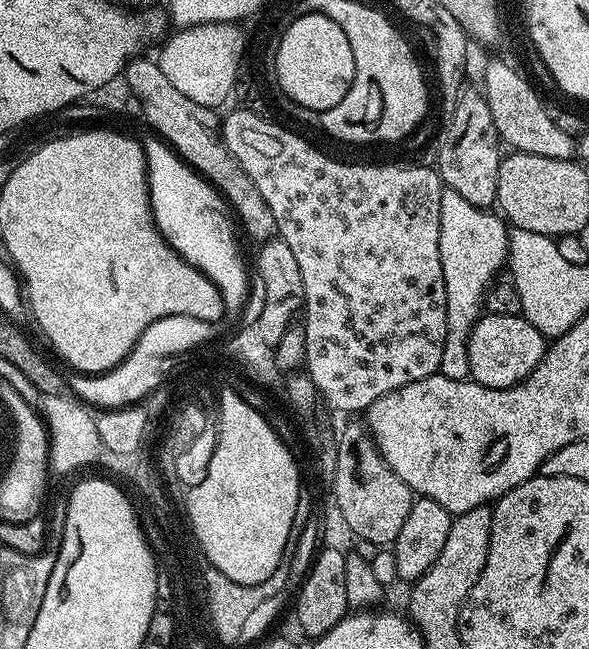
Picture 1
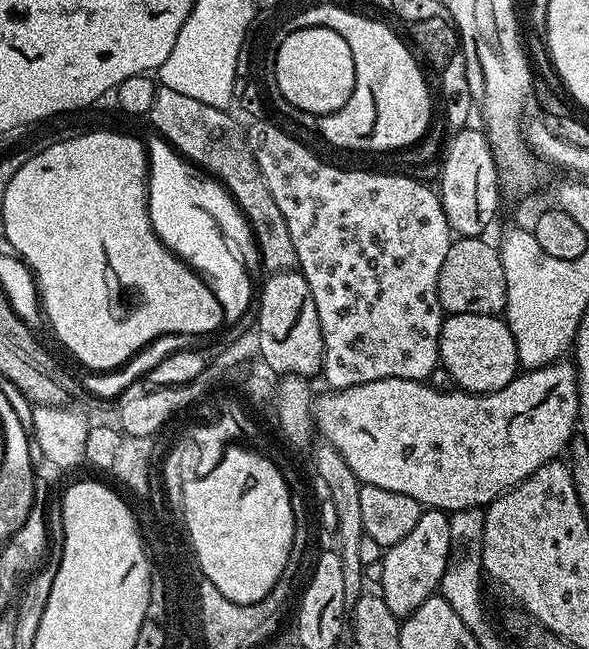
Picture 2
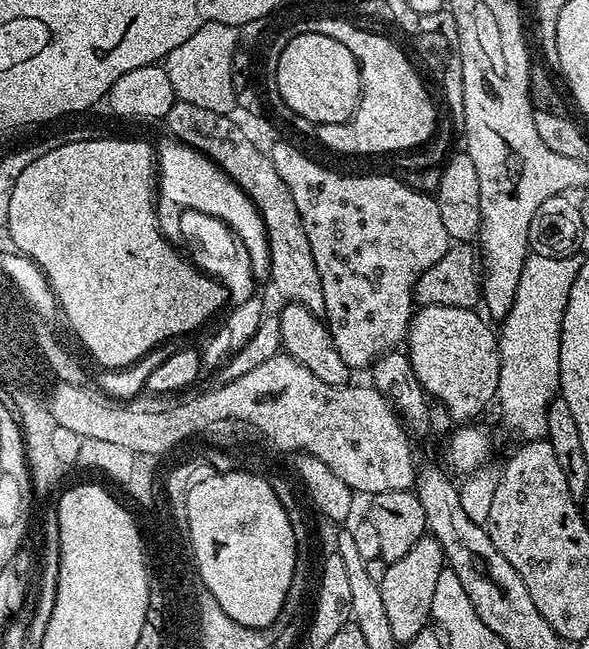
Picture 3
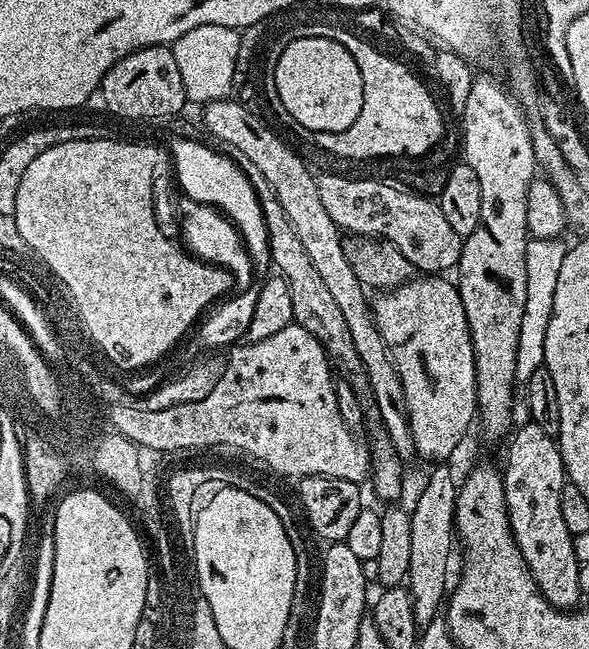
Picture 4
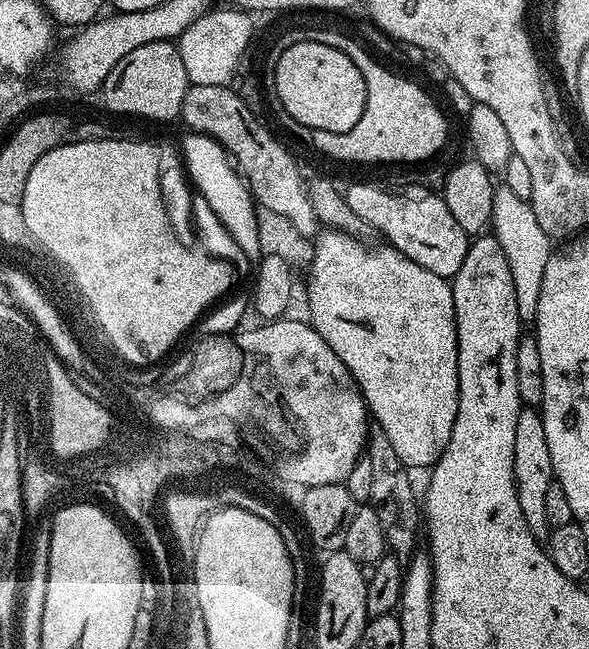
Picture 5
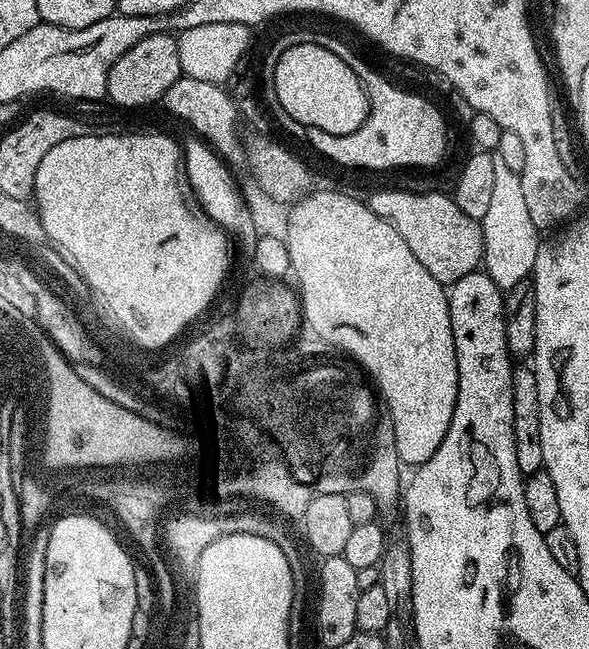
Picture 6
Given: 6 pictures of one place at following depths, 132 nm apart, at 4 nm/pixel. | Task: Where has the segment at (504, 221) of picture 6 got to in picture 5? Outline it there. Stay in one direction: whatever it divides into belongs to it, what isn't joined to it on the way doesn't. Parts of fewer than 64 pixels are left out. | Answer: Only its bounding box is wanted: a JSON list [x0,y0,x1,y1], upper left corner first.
[491,186,554,322]

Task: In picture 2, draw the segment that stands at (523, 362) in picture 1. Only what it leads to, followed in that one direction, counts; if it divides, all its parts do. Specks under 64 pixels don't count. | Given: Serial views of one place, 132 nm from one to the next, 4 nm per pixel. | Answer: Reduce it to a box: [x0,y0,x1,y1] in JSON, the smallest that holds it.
[440,315,520,392]

